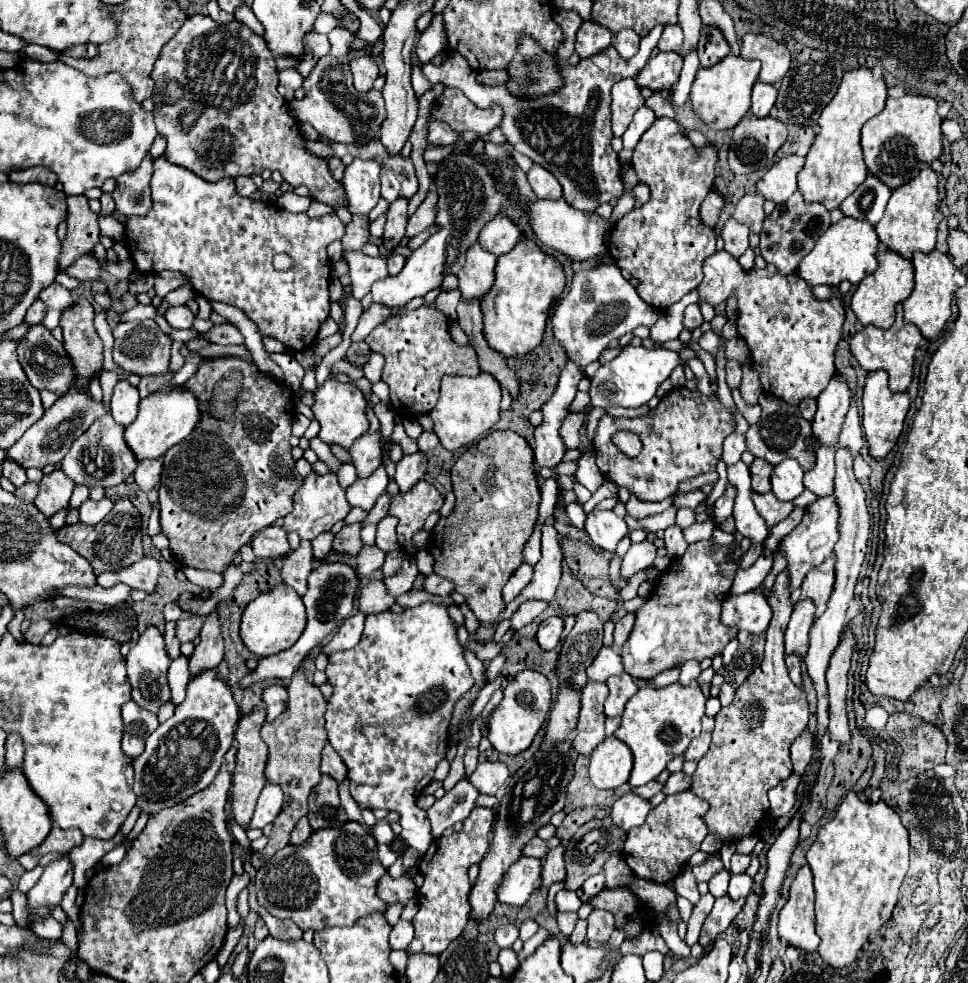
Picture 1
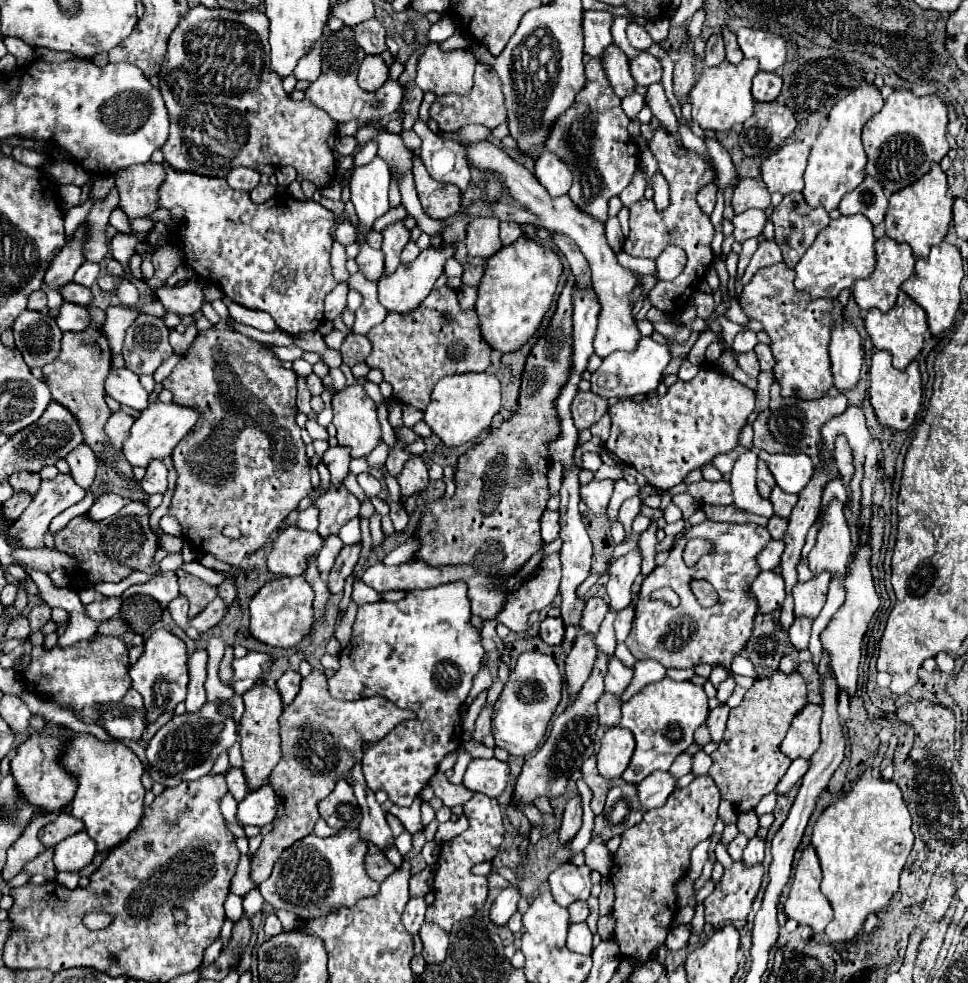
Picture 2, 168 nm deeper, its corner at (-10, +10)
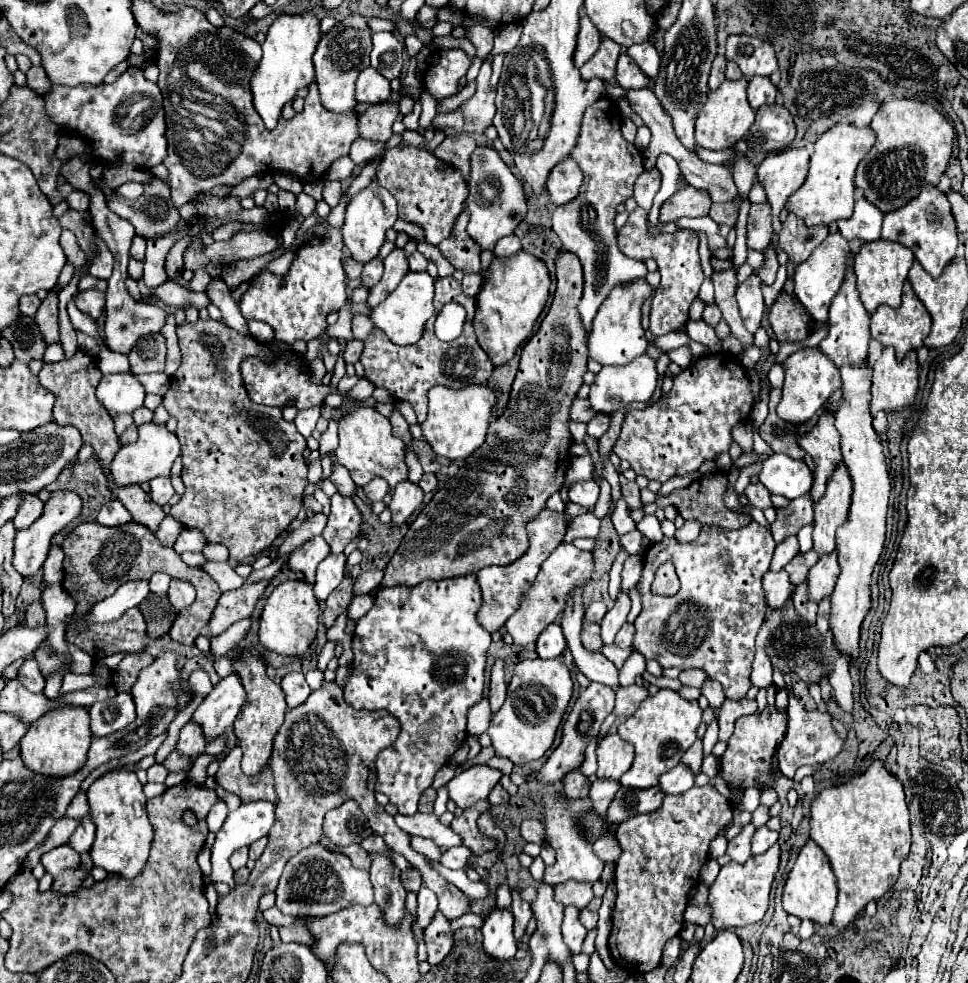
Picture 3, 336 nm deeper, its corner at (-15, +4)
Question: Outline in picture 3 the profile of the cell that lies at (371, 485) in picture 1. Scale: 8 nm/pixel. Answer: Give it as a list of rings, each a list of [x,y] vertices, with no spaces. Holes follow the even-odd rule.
[[[373,479],[371,483],[367,483],[365,487],[363,487],[363,493],[365,493],[365,497],[369,499],[369,501],[381,501],[383,497],[385,497],[385,493],[387,493],[387,483],[383,483],[383,479]]]

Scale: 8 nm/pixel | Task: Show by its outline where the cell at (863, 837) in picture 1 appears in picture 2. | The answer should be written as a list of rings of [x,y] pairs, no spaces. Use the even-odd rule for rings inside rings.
[[[866,769],[864,775],[858,779],[858,783],[850,789],[846,797],[832,803],[814,825],[812,833],[812,845],[818,853],[820,865],[822,865],[822,893],[830,901],[834,909],[834,919],[826,927],[826,935],[832,943],[852,943],[858,939],[858,933],[868,919],[870,913],[880,913],[888,907],[890,899],[900,887],[900,873],[906,865],[906,859],[914,845],[914,833],[912,833],[912,819],[906,809],[906,803],[902,799],[902,793],[894,781],[884,781],[872,777],[872,771]]]

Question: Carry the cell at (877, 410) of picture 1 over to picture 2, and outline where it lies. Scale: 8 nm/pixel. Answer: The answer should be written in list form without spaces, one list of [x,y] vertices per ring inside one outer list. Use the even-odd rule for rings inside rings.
[[[876,351],[872,355],[872,365],[870,365],[870,403],[874,407],[876,419],[880,425],[892,429],[892,431],[904,431],[912,425],[920,403],[922,403],[922,383],[920,383],[920,373],[916,361],[904,369],[898,371],[892,365],[892,357],[886,351]]]

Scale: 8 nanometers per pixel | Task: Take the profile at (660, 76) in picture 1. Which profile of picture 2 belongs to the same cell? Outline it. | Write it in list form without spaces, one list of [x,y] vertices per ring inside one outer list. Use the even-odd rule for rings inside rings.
[[[640,53],[638,57],[630,59],[630,69],[634,73],[634,81],[638,85],[644,85],[644,87],[648,87],[652,83],[658,83],[662,79],[660,59],[656,59],[650,53]]]

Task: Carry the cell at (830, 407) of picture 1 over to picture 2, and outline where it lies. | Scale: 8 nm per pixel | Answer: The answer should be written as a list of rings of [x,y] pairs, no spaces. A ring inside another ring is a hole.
[[[850,321],[836,325],[830,343],[830,361],[832,361],[832,375],[834,387],[838,393],[846,393],[860,381],[862,369],[862,343],[858,331],[852,327]]]

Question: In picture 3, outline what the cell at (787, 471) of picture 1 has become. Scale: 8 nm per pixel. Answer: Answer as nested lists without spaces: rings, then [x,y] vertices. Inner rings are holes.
[[[771,455],[759,473],[759,481],[777,495],[783,495],[787,499],[795,499],[805,495],[811,489],[813,475],[805,461],[791,459],[787,455]]]

